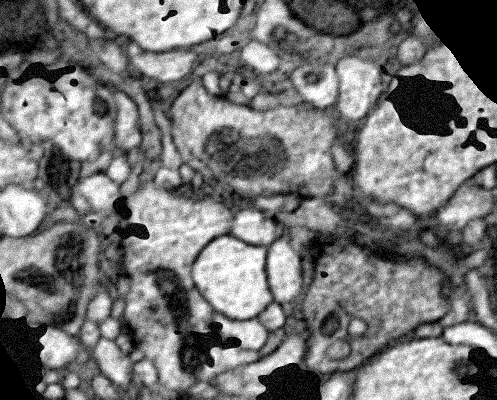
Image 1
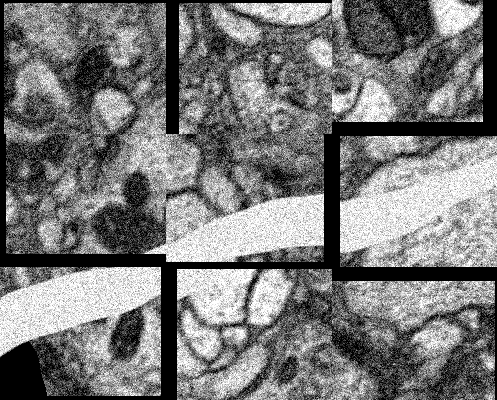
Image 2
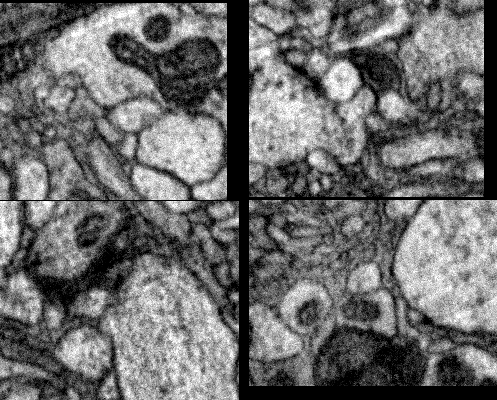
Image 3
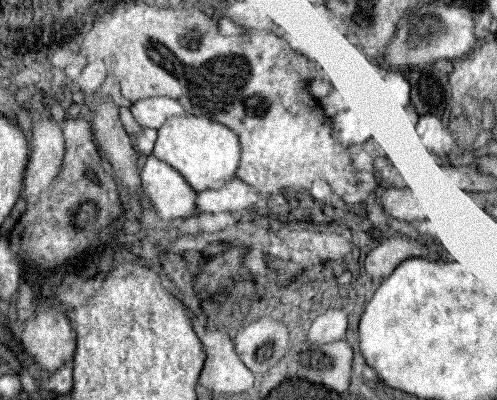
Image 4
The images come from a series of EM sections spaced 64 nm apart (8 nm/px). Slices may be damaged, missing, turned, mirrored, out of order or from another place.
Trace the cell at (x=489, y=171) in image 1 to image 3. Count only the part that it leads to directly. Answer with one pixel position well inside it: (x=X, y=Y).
(x=109, y=391)

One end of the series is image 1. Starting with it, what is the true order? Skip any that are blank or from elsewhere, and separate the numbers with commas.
1, 2, 4, 3

